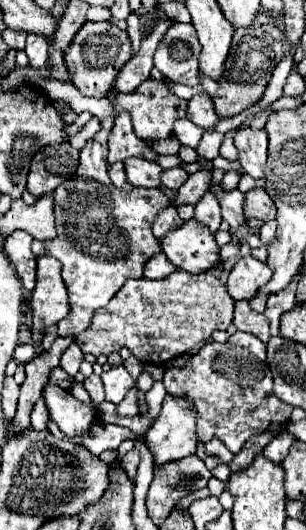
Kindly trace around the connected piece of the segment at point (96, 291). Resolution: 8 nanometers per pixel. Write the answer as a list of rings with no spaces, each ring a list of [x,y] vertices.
[[[102,118],[102,130],[86,142],[86,146],[80,150],[80,166],[72,180],[66,180],[56,188],[54,196],[54,214],[56,214],[56,238],[48,242],[32,242],[32,250],[36,256],[54,256],[62,264],[62,278],[68,288],[68,300],[70,300],[70,312],[68,316],[58,324],[58,334],[60,336],[78,336],[82,334],[92,320],[92,314],[98,308],[104,308],[110,298],[124,286],[126,280],[130,278],[142,278],[144,276],[144,264],[160,252],[160,240],[152,236],[152,222],[154,216],[170,204],[170,200],[160,192],[152,188],[136,188],[132,184],[124,184],[124,188],[116,188],[110,182],[108,176],[108,134],[112,130],[114,120],[112,118]]]

